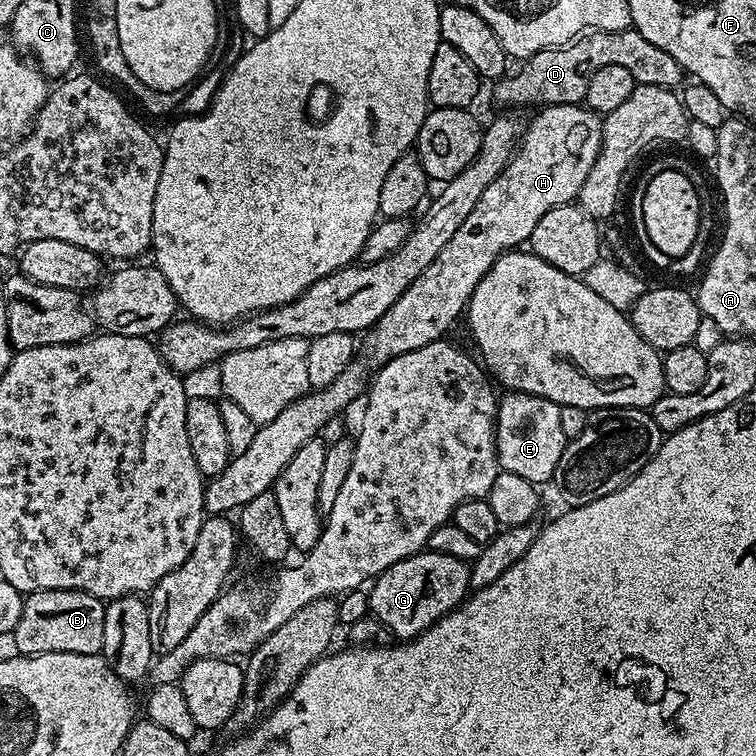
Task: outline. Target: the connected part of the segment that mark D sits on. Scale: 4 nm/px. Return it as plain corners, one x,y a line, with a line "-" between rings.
629,26
617,32
591,31
561,48
538,50
538,54
529,56
526,62
519,65
520,69
516,73
513,71
495,81
496,100
505,104
503,107
508,110
524,110
520,108
528,108
531,104
583,105
586,86
590,86
594,70
602,70
602,66
622,66
630,70
630,74
634,74
637,84
653,84
673,90
681,87
680,79
685,79
686,76
683,66
674,62
674,58
670,58
666,50
658,50
654,42
646,42
642,34

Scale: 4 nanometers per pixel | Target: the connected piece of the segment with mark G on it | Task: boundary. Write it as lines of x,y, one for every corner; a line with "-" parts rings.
425,550
402,562
394,562
371,581
367,589
368,611
379,618
397,641
414,640
446,615
463,604
470,592
470,568
450,554

